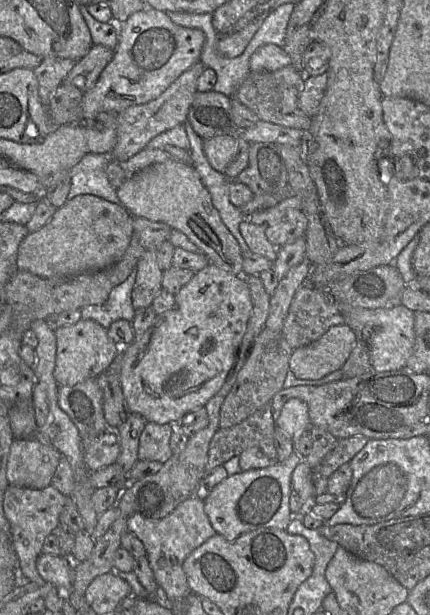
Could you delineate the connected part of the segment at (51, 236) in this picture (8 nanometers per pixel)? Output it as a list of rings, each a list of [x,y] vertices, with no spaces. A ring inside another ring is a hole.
[[[84,194],[66,201],[39,230],[28,233],[18,248],[18,270],[46,279],[67,278],[109,268],[125,254],[133,236],[133,216],[121,205]]]

